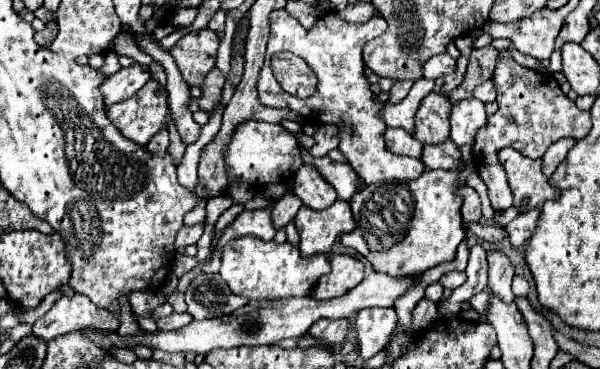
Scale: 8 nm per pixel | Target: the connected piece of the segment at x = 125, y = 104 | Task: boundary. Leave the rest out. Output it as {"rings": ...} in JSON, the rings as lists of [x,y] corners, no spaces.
{"rings":[[[149,80],[135,96],[107,108],[113,126],[139,146],[147,146],[151,136],[165,128],[167,94],[155,80]]]}

